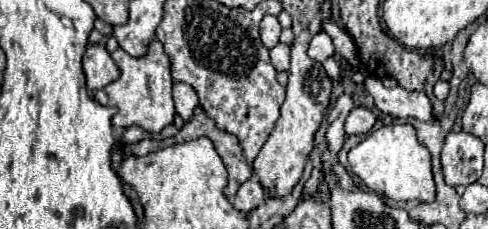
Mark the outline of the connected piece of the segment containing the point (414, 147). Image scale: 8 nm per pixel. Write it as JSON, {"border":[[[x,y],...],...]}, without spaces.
{"border":[[[389,124],[371,132],[363,142],[349,150],[351,170],[367,184],[367,188],[385,194],[391,200],[435,200],[435,182],[431,174],[431,154],[417,140],[411,124]]]}

